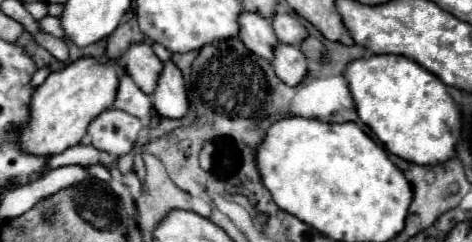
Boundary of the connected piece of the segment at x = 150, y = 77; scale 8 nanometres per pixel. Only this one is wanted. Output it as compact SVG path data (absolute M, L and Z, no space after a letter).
M149 41L131 43L121 57L121 65L125 67L127 75L131 75L131 79L143 93L147 93L147 95L153 93L159 73L163 69L163 63L153 53Z

